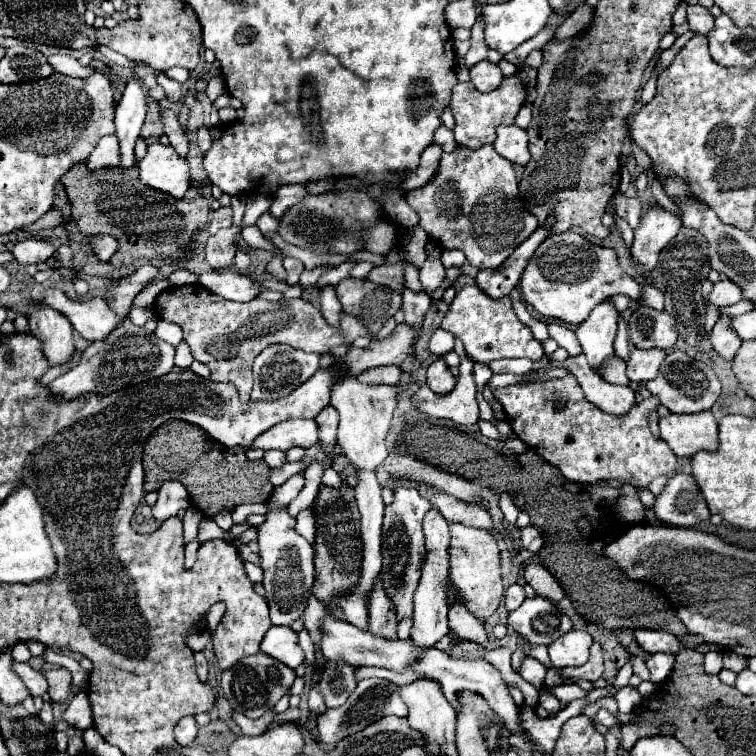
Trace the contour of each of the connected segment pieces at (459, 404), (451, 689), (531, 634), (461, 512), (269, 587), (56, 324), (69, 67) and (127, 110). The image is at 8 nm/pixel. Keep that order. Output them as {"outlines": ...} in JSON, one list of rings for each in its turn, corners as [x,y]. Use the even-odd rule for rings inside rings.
{"outlines":[[[[462,358],[462,374],[458,376],[456,388],[444,396],[436,396],[428,386],[422,386],[414,396],[414,406],[434,418],[448,418],[456,424],[476,424],[478,422],[478,400],[474,382],[474,362]]],[[[324,616],[322,624],[320,624],[320,632],[322,632],[322,640],[320,640],[320,648],[322,654],[326,656],[326,660],[346,660],[352,666],[380,666],[380,668],[388,668],[394,672],[408,672],[408,670],[416,670],[416,672],[424,672],[428,676],[432,676],[434,680],[440,682],[446,699],[452,707],[458,711],[460,704],[456,699],[458,690],[468,690],[468,692],[476,692],[480,696],[484,696],[484,700],[494,708],[494,712],[498,716],[504,718],[506,726],[512,730],[512,734],[516,736],[524,736],[526,740],[530,740],[530,736],[522,730],[520,726],[520,710],[514,704],[512,696],[508,694],[508,688],[500,676],[500,672],[488,662],[488,660],[458,660],[448,656],[442,650],[430,648],[430,650],[422,650],[418,646],[414,646],[410,640],[382,640],[370,632],[362,632],[356,626],[348,624],[348,622],[340,622],[334,620],[332,616]]],[[[528,598],[508,616],[508,624],[532,644],[552,644],[572,630],[572,620],[546,598]]],[[[423,481],[417,483],[417,489],[434,508],[438,506],[438,510],[446,516],[448,522],[462,522],[462,524],[470,524],[476,528],[492,530],[492,520],[486,510],[476,508],[476,506],[468,506],[462,500],[442,492],[437,486]]],[[[276,506],[266,514],[266,522],[256,528],[264,570],[264,588],[274,626],[290,626],[302,616],[308,600],[308,586],[312,586],[312,546],[294,530],[294,524],[296,518],[288,514],[288,508]]],[[[36,304],[28,308],[28,322],[30,334],[42,342],[42,352],[50,366],[66,364],[74,356],[72,326],[60,312]]],[[[50,56],[48,64],[54,68],[54,72],[64,74],[64,76],[72,76],[72,78],[88,78],[90,74],[94,74],[94,68],[90,68],[90,66],[82,68],[80,62],[70,56]]],[[[130,80],[126,84],[124,96],[116,106],[116,132],[114,136],[120,142],[120,164],[118,168],[126,170],[136,164],[134,158],[134,142],[140,136],[140,128],[146,118],[146,92],[136,82]]]]}

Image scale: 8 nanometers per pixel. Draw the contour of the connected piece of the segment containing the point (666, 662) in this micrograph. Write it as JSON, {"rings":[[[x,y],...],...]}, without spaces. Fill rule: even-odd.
{"rings":[[[652,654],[650,660],[646,662],[646,666],[650,670],[650,682],[660,684],[662,680],[666,680],[666,676],[672,670],[674,660],[676,660],[676,656],[672,656],[672,654]]]}

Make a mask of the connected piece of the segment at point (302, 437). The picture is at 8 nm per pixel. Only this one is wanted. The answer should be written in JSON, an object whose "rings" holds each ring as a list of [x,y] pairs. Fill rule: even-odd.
{"rings":[[[286,420],[280,424],[274,424],[270,430],[262,432],[250,448],[260,448],[264,452],[268,450],[290,450],[294,446],[310,448],[318,442],[318,424],[314,420]]]}

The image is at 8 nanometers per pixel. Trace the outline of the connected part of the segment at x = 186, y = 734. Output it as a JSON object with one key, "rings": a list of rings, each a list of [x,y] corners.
{"rings":[[[186,716],[186,718],[182,718],[182,720],[176,724],[176,728],[174,728],[174,738],[176,738],[176,742],[178,742],[180,746],[188,746],[188,744],[194,742],[196,732],[198,732],[198,728],[196,728],[194,716]]]}

